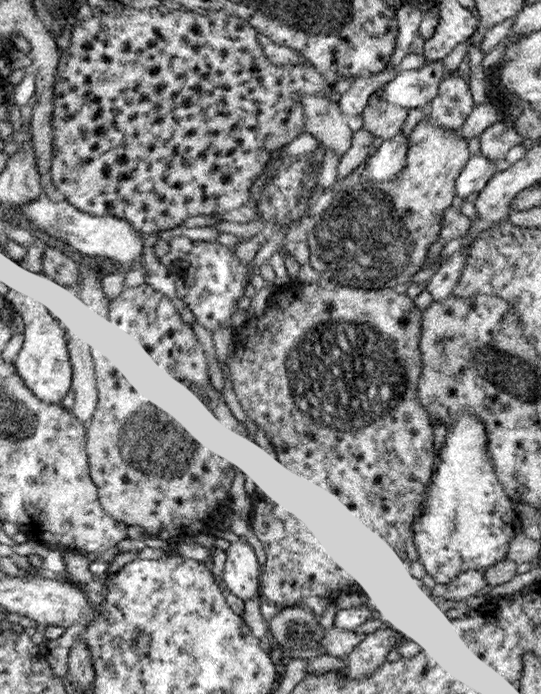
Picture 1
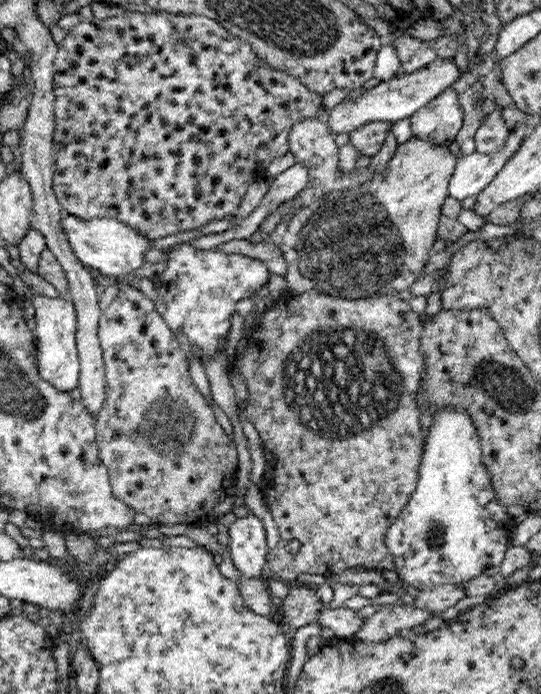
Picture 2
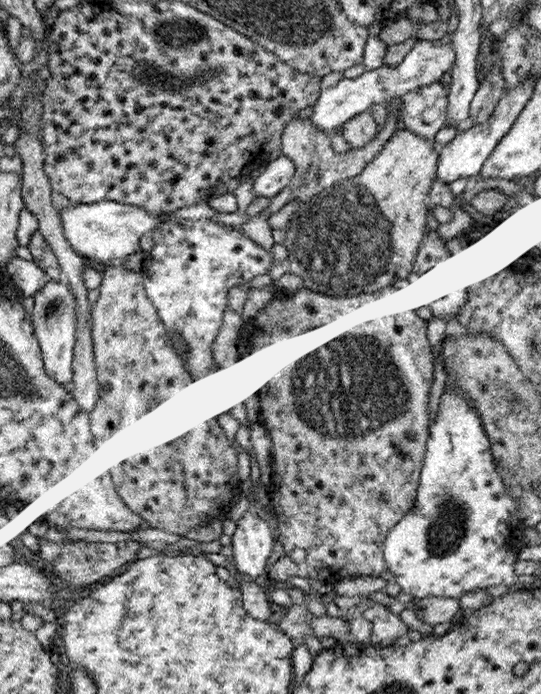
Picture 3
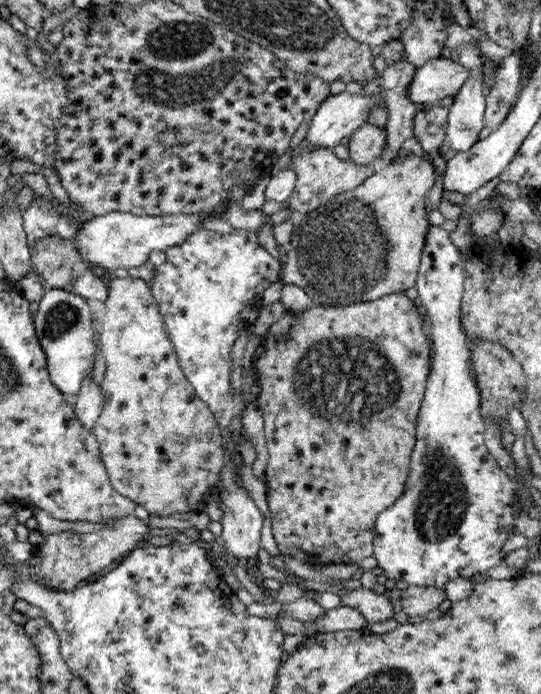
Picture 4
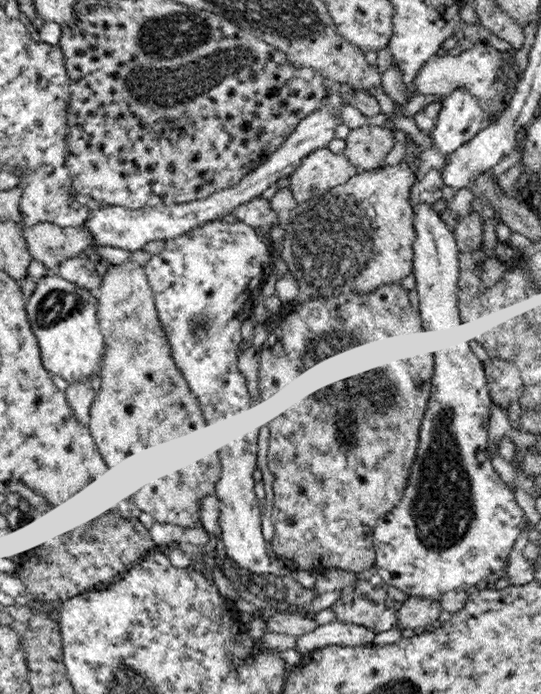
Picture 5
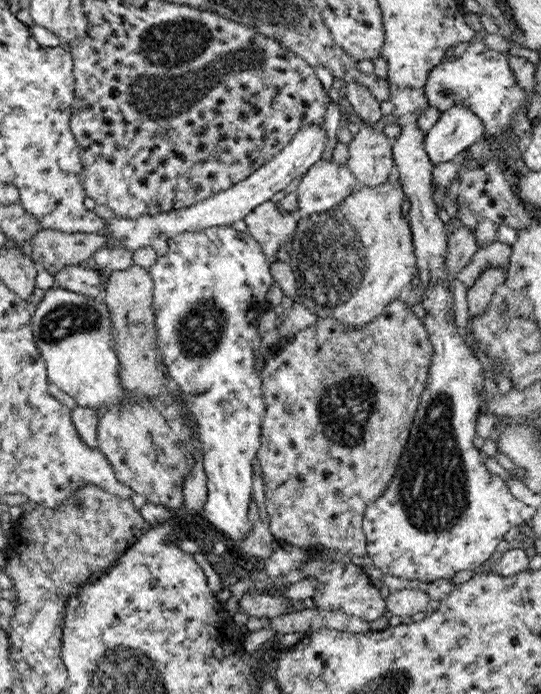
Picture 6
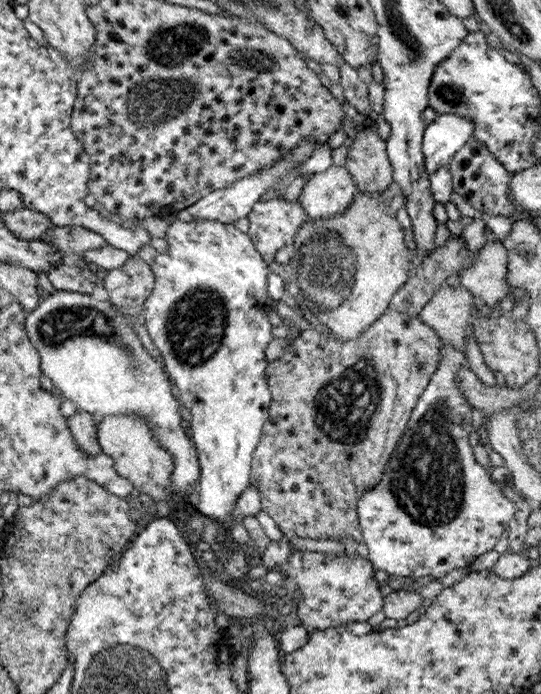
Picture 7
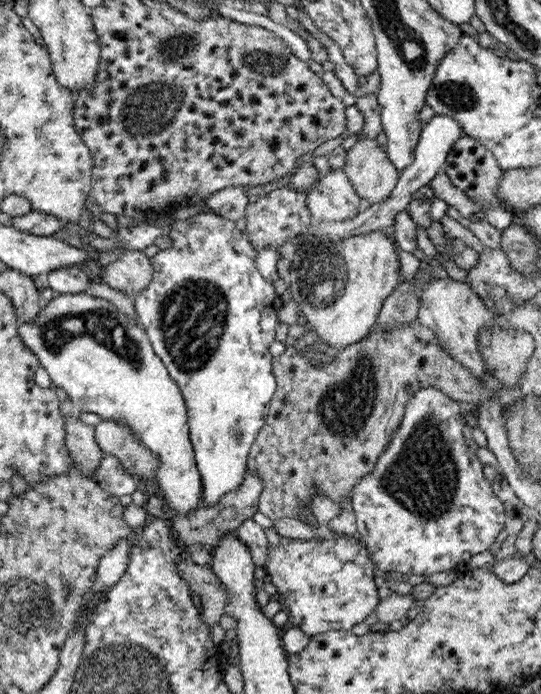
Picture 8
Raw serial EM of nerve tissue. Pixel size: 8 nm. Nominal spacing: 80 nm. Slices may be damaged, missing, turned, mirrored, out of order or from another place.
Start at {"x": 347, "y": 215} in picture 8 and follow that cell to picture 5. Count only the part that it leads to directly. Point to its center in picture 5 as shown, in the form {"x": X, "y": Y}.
{"x": 317, "y": 172}

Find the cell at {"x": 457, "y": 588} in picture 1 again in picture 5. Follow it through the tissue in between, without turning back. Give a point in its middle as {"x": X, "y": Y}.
{"x": 414, "y": 613}

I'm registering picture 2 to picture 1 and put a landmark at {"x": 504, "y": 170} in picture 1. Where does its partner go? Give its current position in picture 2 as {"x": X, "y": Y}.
{"x": 499, "y": 176}

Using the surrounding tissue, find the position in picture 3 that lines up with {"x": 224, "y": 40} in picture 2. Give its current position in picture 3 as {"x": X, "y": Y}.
{"x": 220, "y": 34}

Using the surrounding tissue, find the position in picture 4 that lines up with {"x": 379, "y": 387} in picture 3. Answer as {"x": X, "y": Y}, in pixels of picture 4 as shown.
{"x": 375, "y": 380}

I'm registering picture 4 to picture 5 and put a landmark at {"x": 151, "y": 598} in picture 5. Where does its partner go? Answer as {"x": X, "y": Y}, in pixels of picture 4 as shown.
{"x": 144, "y": 583}

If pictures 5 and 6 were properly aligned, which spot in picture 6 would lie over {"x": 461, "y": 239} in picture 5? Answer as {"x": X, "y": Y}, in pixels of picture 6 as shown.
{"x": 463, "y": 243}

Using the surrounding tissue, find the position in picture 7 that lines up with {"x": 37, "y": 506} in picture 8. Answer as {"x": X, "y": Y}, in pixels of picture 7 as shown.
{"x": 37, "y": 506}

